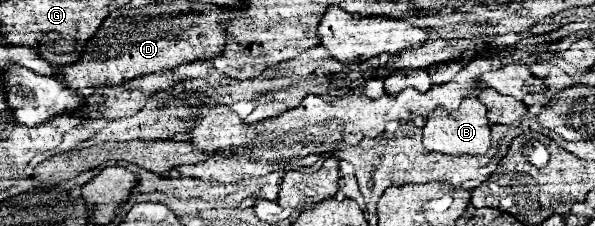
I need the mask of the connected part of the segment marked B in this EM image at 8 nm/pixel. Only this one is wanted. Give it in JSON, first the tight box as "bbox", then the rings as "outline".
{"bbox":[424,96,490,156],"outline":[[[470,96],[464,98],[460,104],[458,112],[446,114],[440,108],[432,112],[432,116],[426,120],[424,126],[424,146],[430,152],[440,152],[440,154],[452,154],[452,156],[464,156],[464,154],[486,154],[490,150],[490,124],[486,118],[486,108],[484,104]]]}

